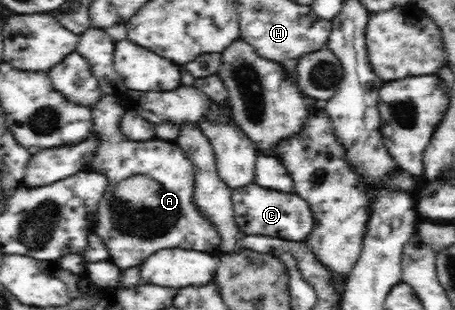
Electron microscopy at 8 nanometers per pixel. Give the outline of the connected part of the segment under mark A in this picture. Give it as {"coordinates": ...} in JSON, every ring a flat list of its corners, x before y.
{"coordinates":[[104,93,91,109,92,127,101,143,98,144,96,153,88,159,90,168,94,172,106,175,109,185,106,187,102,199,98,202,97,211,94,213,92,223,94,234,102,235,102,241,106,241,106,252,109,261,114,262,122,273,119,275,122,288,136,287,143,283,140,264,154,252,181,248,186,250,202,251,218,256,221,252,220,234,216,228,198,212,194,206,194,168,190,158,175,141,155,139,144,142,130,142,122,135,119,123,126,109,122,102,116,99,113,93]]}

